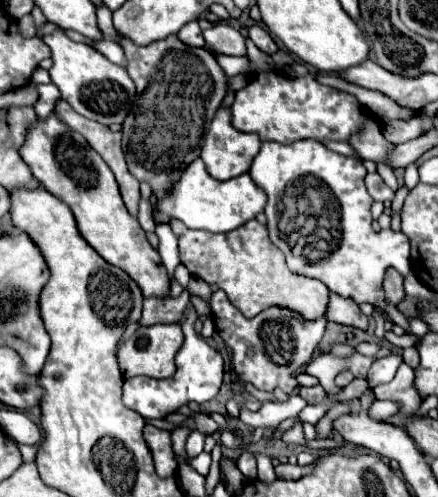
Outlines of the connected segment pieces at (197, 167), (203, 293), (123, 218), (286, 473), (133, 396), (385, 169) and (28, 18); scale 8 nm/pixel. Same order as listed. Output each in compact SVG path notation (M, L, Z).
M197 158L195 162L189 164L189 168L183 172L181 180L167 194L167 198L155 204L153 220L169 222L171 218L177 218L187 228L193 228L193 230L231 232L231 230L239 228L241 224L253 220L259 212L263 212L265 202L267 202L265 192L251 180L251 176L247 172L241 176L235 176L231 180L219 182L205 170L203 160Z
M191 278L189 284L187 284L187 288L189 288L191 294L201 296L201 298L205 298L205 300L209 300L209 296L211 296L211 288L209 288L209 284L203 282L201 278Z
M51 114L47 120L35 122L19 154L41 186L71 208L81 236L109 264L125 270L139 284L145 298L169 296L169 274L161 264L159 252L147 242L137 218L129 216L109 166L79 132L69 130L55 114Z
M311 462L307 466L281 463L275 468L275 472L277 472L277 478L283 478L283 480L299 480L299 478L311 474L311 470L315 470L315 464L317 462Z
M195 308L187 310L185 320L181 322L183 334L185 334L185 344L183 348L177 352L175 356L175 366L177 372L175 376L167 378L167 380L155 380L155 378L147 378L147 376L135 376L135 378L127 378L123 384L123 404L135 412L139 412L143 418L165 418L167 414L175 412L179 406L187 404L189 400L203 404L211 398L217 396L221 382L223 382L223 356L221 352L217 352L215 348L211 348L193 328L197 320L197 312Z
M378 162L377 173L383 178L385 184L387 184L387 186L389 186L392 190L396 192L399 189L397 178L390 167Z
M31 14L24 15L17 21L19 31L25 38L30 38L36 35L36 28Z

